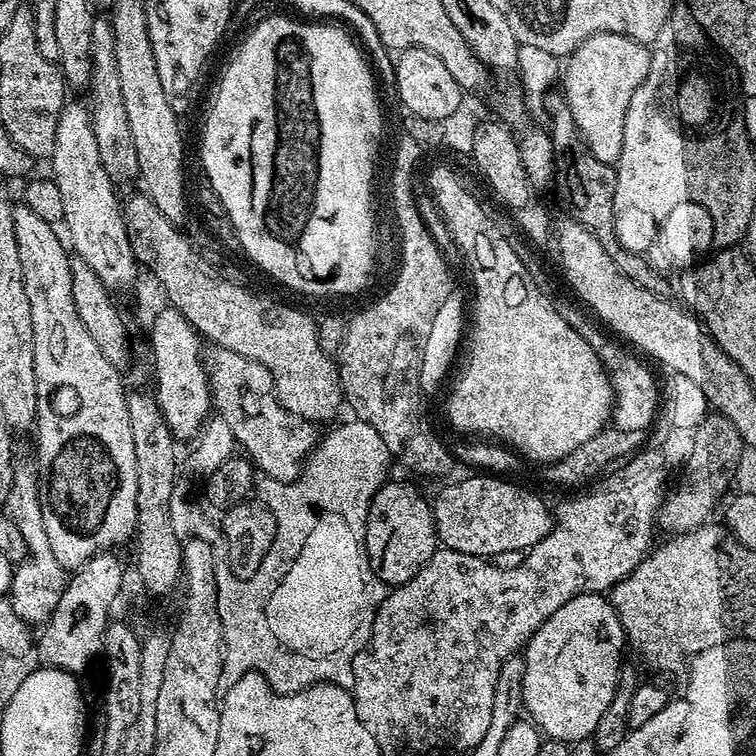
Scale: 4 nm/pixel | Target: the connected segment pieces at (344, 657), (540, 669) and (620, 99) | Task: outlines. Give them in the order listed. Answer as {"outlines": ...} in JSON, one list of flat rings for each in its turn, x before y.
{"outlines":[[[348,418,345,424,337,423,332,433,328,437,321,439,317,443,313,453,304,461,304,467,299,476,291,482,280,482,275,485,276,492,272,492,268,497,263,497,263,503,273,512,277,520,277,533,274,534,273,544,269,548,261,565,256,573,250,578,239,580,229,570,220,570,216,573,216,601,218,602,218,612,220,614,220,624,224,627,224,638,229,645,237,644,242,651,248,655,248,660,255,671,261,672,266,678,266,682,275,692,290,693,300,692,303,688,309,688,312,684,336,684,339,688,351,689,354,678,352,663,358,653,364,650,368,644,368,639,374,626,374,618,380,603,386,595,386,585,376,578,372,573,372,567,366,562,364,554,364,524,368,521,368,504,374,498,374,494,389,479,388,467,393,467,394,461,390,450,386,450,386,442,382,442,382,437,374,426,355,418]],[[595,592,570,598,566,606,554,610,554,614,542,622,523,649,522,698,527,719,549,740,575,742,589,739,598,729,598,718,602,718,606,706,610,706,617,697,616,685,620,683,620,655,623,652,626,652,626,641,622,622,618,622,611,599]],[[598,33,578,45,566,57,562,68,562,95,564,101,570,106,570,114,574,114,574,122,584,145,598,158,598,162,615,165,616,159,622,153,623,122,625,121,626,108,630,98,638,86,642,85,650,67,651,50,647,43,640,43,623,36,620,33]]]}

